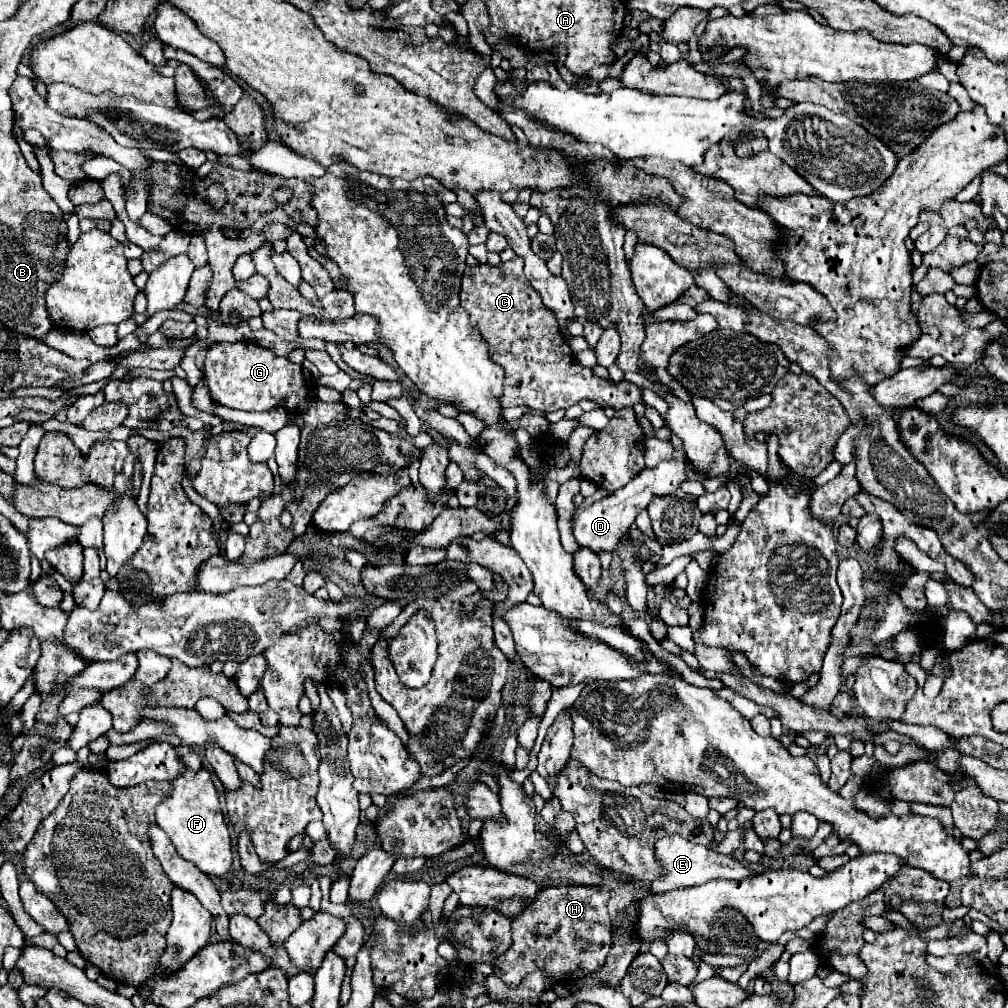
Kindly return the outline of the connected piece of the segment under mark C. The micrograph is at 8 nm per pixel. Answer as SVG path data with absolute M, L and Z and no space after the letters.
M516 258L500 266L480 264L466 268L462 276L460 302L470 314L470 324L488 344L492 362L504 368L504 392L500 404L528 406L534 412L554 412L570 408L580 400L592 400L598 406L620 410L642 402L642 392L636 384L626 380L612 382L594 376L590 368L572 362L568 340L560 334L556 318L544 310L540 294L530 286L522 272L524 260Z

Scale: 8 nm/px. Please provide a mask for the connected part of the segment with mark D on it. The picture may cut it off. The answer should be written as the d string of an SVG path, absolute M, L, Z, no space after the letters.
M666 460L660 462L656 468L646 468L642 470L636 478L632 478L624 488L612 492L610 496L594 502L592 506L578 510L572 516L572 530L574 538L580 546L588 546L590 550L614 550L618 540L626 534L626 530L634 524L634 518L650 504L654 496L666 496L674 494L678 486L682 484L684 476L684 464L680 460Z

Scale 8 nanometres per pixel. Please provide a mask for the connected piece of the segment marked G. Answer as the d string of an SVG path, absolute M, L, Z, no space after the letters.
M256 342L210 346L206 352L204 372L212 400L234 410L246 412L272 410L280 400L284 400L286 410L302 412L306 404L314 400L312 388L304 384L300 364L292 364L288 358L280 358L272 350L266 350Z

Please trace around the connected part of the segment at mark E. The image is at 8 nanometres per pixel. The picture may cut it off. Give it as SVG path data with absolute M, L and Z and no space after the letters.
M672 834L672 836L664 836L660 840L656 840L654 844L654 856L662 868L662 876L658 880L651 883L651 890L654 892L670 892L682 886L700 886L706 884L708 880L742 880L748 876L754 876L740 860L732 858L732 856L724 856L718 854L706 846L700 844L692 844L692 842L684 842L682 836Z

